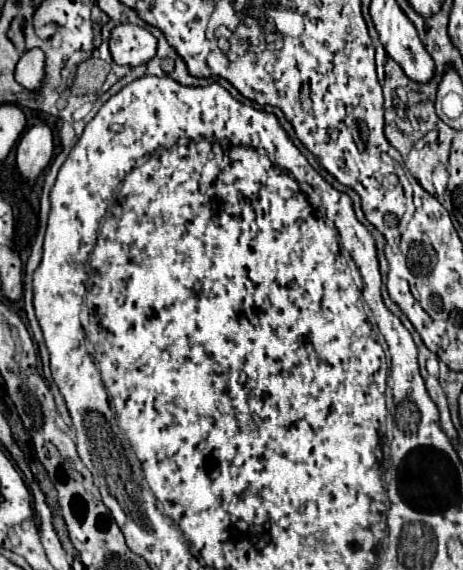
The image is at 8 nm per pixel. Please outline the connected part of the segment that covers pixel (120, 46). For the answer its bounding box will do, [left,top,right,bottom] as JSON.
[110,24,156,68]

